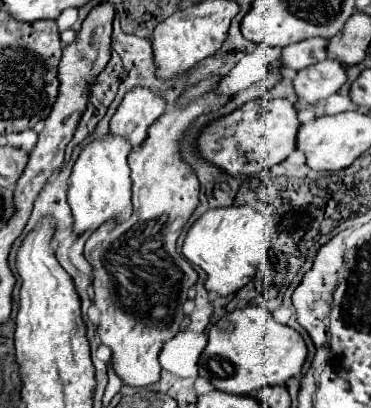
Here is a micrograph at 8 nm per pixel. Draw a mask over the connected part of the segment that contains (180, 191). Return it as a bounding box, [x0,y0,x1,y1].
[84,79,228,385]

